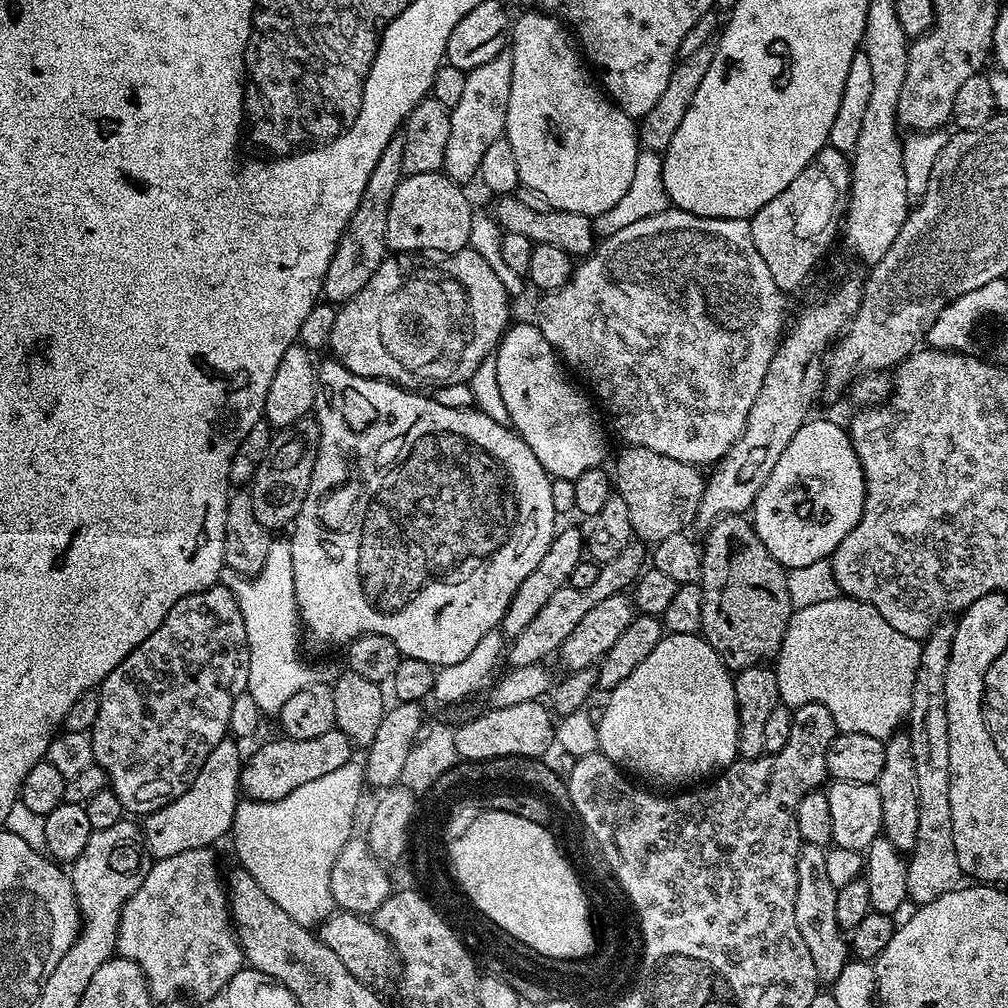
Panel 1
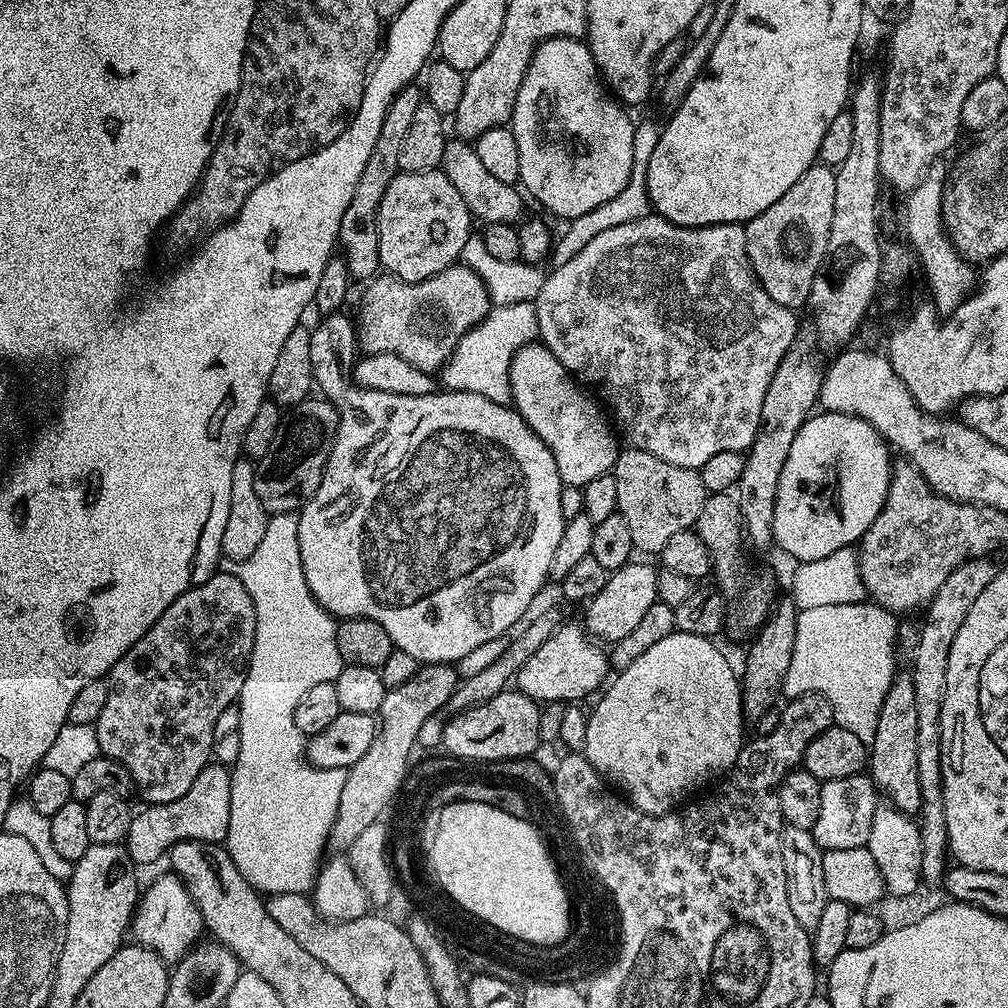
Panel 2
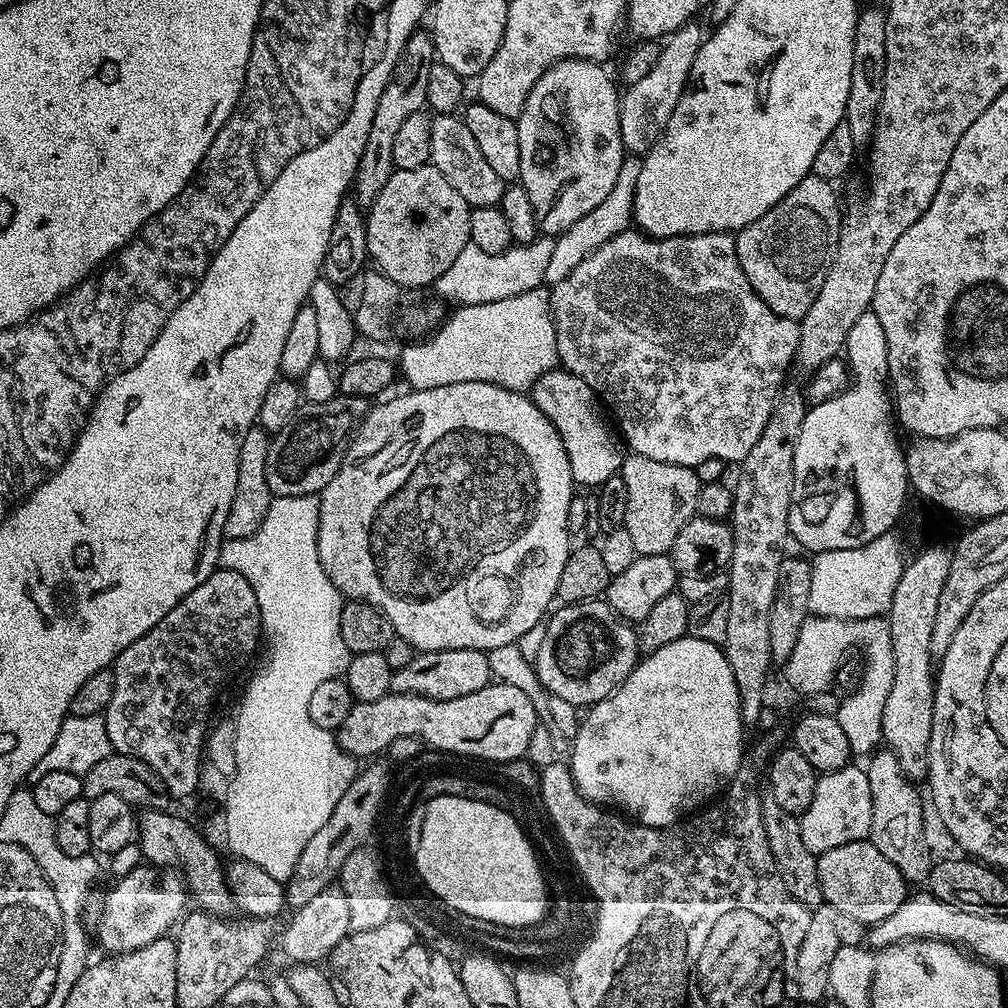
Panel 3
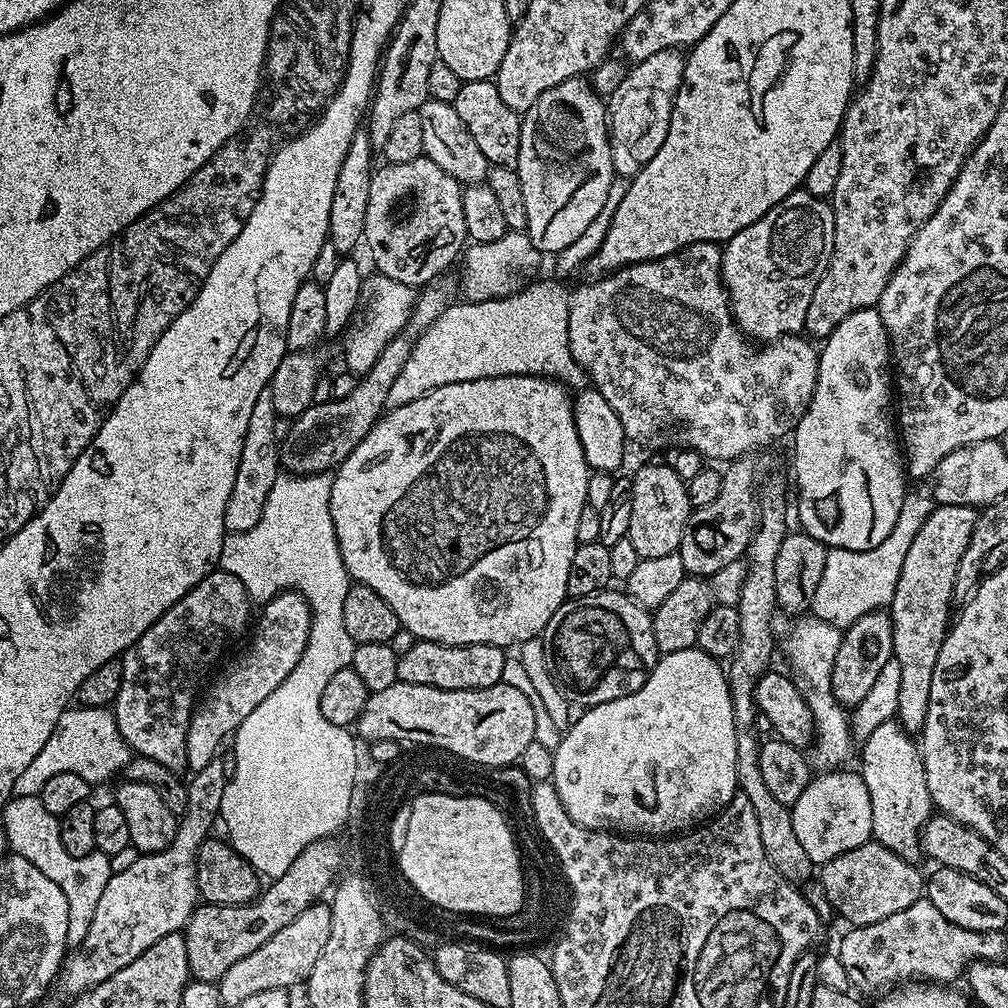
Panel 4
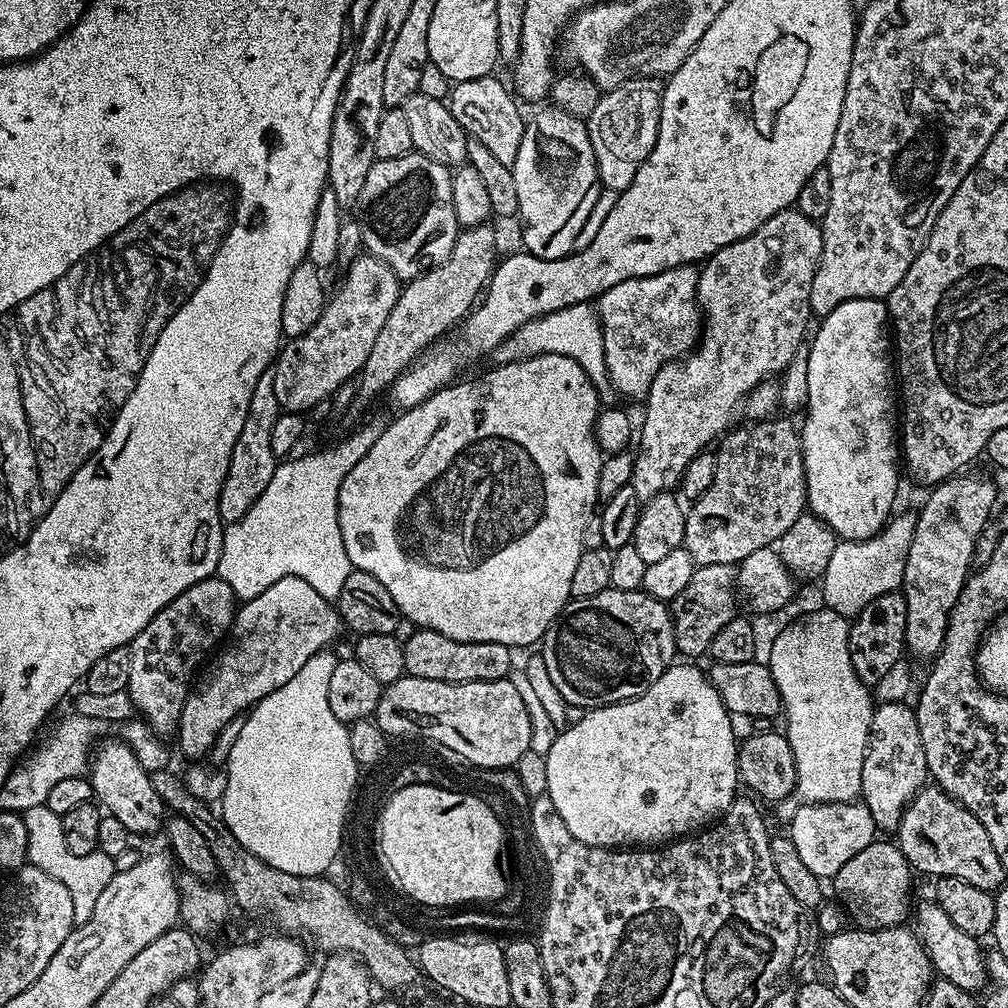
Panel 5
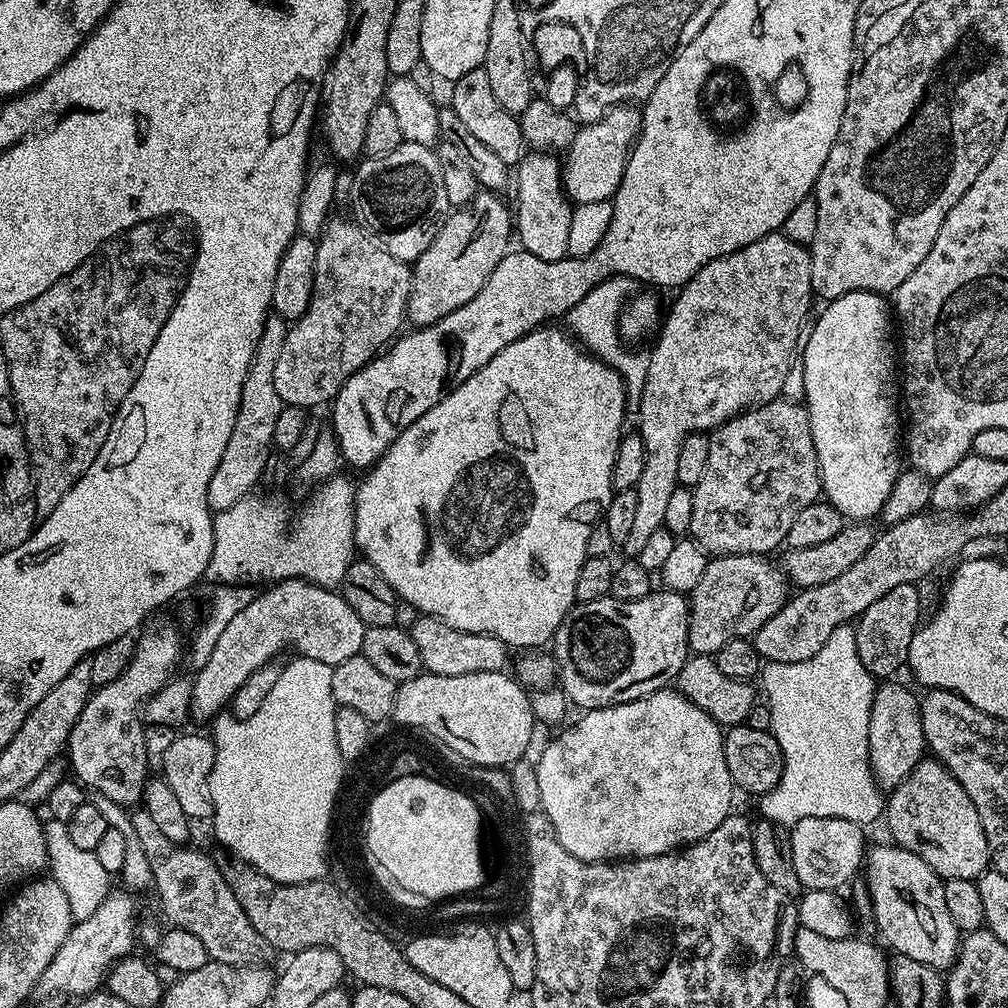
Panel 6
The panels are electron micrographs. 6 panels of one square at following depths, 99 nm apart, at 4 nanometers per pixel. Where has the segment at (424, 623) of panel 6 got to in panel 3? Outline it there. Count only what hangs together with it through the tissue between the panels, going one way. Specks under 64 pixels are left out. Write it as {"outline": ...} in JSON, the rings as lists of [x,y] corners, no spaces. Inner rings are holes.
{"outline":[[[463,648],[462,650],[434,650],[433,652],[416,652],[413,660],[402,669],[393,671],[390,678],[392,692],[405,692],[410,696],[430,696],[433,700],[449,700],[474,690],[482,690],[493,683],[487,652]]]}

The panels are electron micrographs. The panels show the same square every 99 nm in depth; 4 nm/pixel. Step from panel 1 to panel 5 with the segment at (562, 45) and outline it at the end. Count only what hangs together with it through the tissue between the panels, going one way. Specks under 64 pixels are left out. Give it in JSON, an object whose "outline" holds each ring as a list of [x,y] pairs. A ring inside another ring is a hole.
{"outline":[[[547,107],[525,123],[522,146],[518,146],[518,158],[511,166],[514,187],[518,189],[523,251],[543,260],[576,248],[578,230],[582,230],[601,193],[587,123],[563,108]]]}

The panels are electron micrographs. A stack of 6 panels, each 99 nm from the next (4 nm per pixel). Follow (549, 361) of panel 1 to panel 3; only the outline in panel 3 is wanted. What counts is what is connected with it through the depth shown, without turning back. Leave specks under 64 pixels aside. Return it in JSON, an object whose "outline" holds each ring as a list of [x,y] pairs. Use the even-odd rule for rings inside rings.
{"outline":[[[557,366],[533,382],[530,395],[538,410],[542,410],[542,414],[554,422],[554,430],[558,430],[562,444],[566,446],[572,478],[577,485],[585,484],[590,488],[588,490],[592,490],[619,473],[622,451],[620,452],[617,433],[611,423],[608,425],[604,421],[606,412],[600,397],[590,386],[586,386],[586,382],[582,382],[582,378]]]}

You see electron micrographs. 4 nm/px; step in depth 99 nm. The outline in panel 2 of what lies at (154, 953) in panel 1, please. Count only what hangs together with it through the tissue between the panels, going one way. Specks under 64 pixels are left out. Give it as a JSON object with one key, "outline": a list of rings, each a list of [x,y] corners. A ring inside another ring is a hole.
{"outline":[[[175,874],[167,875],[158,877],[145,892],[143,889],[136,905],[136,911],[132,917],[130,932],[131,935],[136,935],[133,936],[135,943],[149,948],[152,952],[157,952],[165,962],[175,962],[181,960],[191,948],[196,947],[198,941],[203,937],[200,935],[205,935],[206,929],[198,906],[192,901],[192,896],[184,883],[181,882],[179,876]]]}

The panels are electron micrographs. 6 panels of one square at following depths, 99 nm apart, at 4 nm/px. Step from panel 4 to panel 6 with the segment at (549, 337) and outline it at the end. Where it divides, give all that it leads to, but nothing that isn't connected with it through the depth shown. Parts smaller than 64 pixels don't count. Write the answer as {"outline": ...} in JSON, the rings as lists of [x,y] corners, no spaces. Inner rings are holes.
{"outline":[[[613,276],[610,280],[603,280],[598,286],[568,311],[566,328],[569,333],[591,355],[603,364],[609,364],[614,371],[624,379],[626,389],[626,404],[629,409],[639,409],[642,398],[642,386],[646,382],[646,370],[648,369],[648,352],[627,352],[625,341],[620,335],[620,312],[624,309],[626,301],[633,295],[634,282],[629,276]]]}

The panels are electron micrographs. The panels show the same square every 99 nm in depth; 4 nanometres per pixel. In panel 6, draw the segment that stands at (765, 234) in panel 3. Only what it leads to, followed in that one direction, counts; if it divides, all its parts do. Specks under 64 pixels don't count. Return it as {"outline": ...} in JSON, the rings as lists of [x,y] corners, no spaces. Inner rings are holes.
{"outline":[[[783,231],[772,232],[769,236],[758,238],[758,242],[750,242],[750,246],[742,246],[737,252],[731,252],[717,260],[711,260],[709,264],[702,266],[702,270],[698,270],[698,274],[690,277],[688,283],[675,293],[675,296],[677,295],[676,301],[673,302],[672,309],[669,312],[667,309],[666,315],[659,325],[658,335],[655,337],[655,339],[657,338],[656,345],[650,348],[648,352],[646,382],[642,386],[642,398],[638,409],[638,415],[640,415],[638,431],[642,442],[646,446],[646,466],[642,469],[642,478],[638,478],[635,486],[638,494],[638,506],[634,510],[634,523],[630,526],[630,534],[626,534],[626,538],[622,541],[623,555],[625,557],[639,557],[642,546],[646,546],[646,542],[650,542],[651,535],[664,528],[666,505],[669,503],[670,494],[673,494],[676,487],[678,487],[676,483],[678,450],[682,446],[684,439],[688,436],[711,433],[726,421],[733,420],[735,416],[739,416],[741,412],[747,412],[749,408],[757,408],[763,404],[768,404],[783,393],[780,391],[783,390],[784,383],[788,380],[788,371],[792,368],[792,359],[795,356],[797,359],[798,356],[798,345],[802,340],[800,327],[803,326],[804,319],[808,316],[808,307],[811,306],[812,300],[814,301],[812,275],[810,274],[811,265],[812,254],[805,245],[792,241],[791,238],[784,235]]]}

